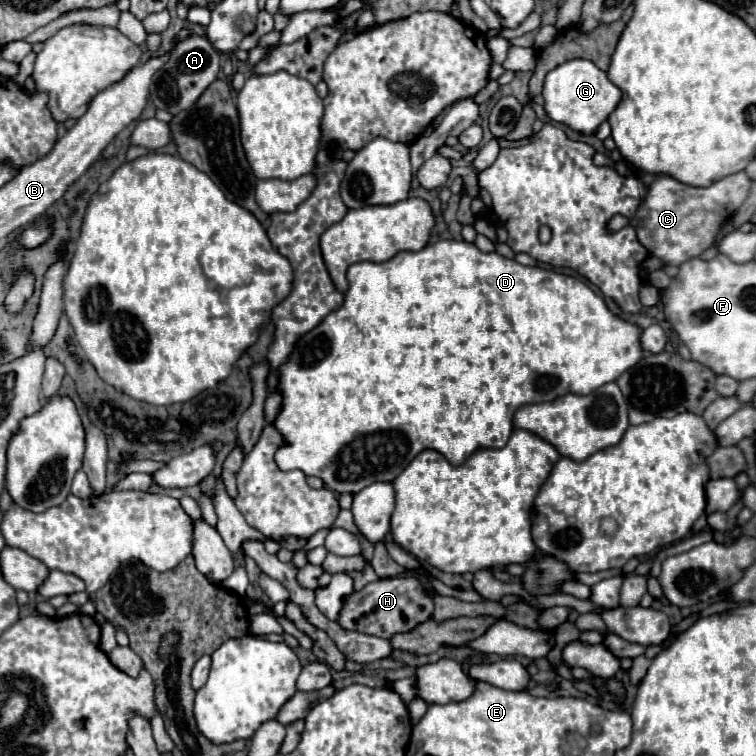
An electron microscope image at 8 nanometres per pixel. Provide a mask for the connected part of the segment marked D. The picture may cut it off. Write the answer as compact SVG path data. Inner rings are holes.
M440 240L434 244L428 244L426 248L422 248L422 250L418 250L418 252L398 252L394 258L390 258L390 260L386 260L386 262L378 262L378 264L376 264L376 262L358 262L358 264L352 264L352 266L348 268L348 284L350 284L350 288L348 288L348 292L344 294L344 304L342 304L338 310L330 312L312 332L308 332L306 336L302 336L302 338L298 340L294 352L290 354L288 362L280 366L280 384L278 384L278 388L280 388L282 396L284 396L284 404L282 404L282 410L280 410L280 414L278 414L276 422L274 422L276 428L278 428L278 432L280 432L280 434L284 436L284 440L286 440L286 446L278 448L278 452L276 452L276 464L278 464L278 468L280 468L280 470L296 470L296 468L298 468L298 470L302 470L306 476L318 476L318 478L324 480L326 488L330 488L330 490L334 490L334 492L340 492L340 494L344 494L344 492L356 494L356 492L360 492L362 488L366 488L366 486L370 486L370 484L374 484L374 482L392 482L392 480L410 464L410 460L414 460L414 456L416 456L418 452L428 450L428 448L430 448L430 450L436 450L436 452L440 452L440 454L444 454L446 460L448 460L450 464L454 464L454 466L464 464L466 458L468 458L472 452L476 452L478 448L502 448L502 446L508 442L508 438L510 438L510 432L512 432L512 416L514 416L514 412L516 412L520 406L524 406L524 404L534 404L534 402L536 402L536 404L552 402L552 400L556 400L556 398L560 398L560 396L564 396L564 394L578 394L578 396L590 394L590 392L594 392L596 388L600 388L602 384L614 382L622 372L626 372L628 368L632 368L632 366L642 358L642 354L644 354L642 344L640 344L640 332L642 332L642 330L640 330L636 324L626 322L626 320L618 318L616 314L612 314L612 312L608 310L604 298L598 296L592 288L588 288L582 280L578 280L578 278L574 278L574 276L568 276L568 274L554 272L554 270L544 270L544 268L540 268L540 266L522 266L522 264L518 264L516 260L510 260L510 258L500 256L498 252L488 252L488 254L486 254L486 252L480 252L480 250L474 246L474 243L464 242L464 240Z

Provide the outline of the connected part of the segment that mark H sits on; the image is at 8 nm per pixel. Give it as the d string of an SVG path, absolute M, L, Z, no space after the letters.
M418 576L380 578L376 582L366 584L360 592L354 592L346 600L338 624L344 630L356 630L378 638L392 638L400 632L410 632L418 624L430 620L432 612L434 612L434 600Z

